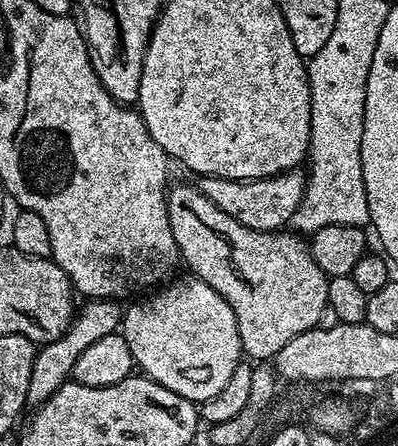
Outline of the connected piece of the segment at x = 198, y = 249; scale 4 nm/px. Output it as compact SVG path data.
M196 184L177 185L168 190L167 219L171 223L171 231L175 235L177 252L183 265L186 265L192 276L202 280L214 288L230 304L238 323L241 351L246 358L257 363L265 363L277 356L295 335L303 335L303 331L316 329L322 324L321 316L326 316L329 308L327 287L329 278L315 263L306 238L293 231L264 233L251 227L243 227L239 219L231 219L201 193Z

